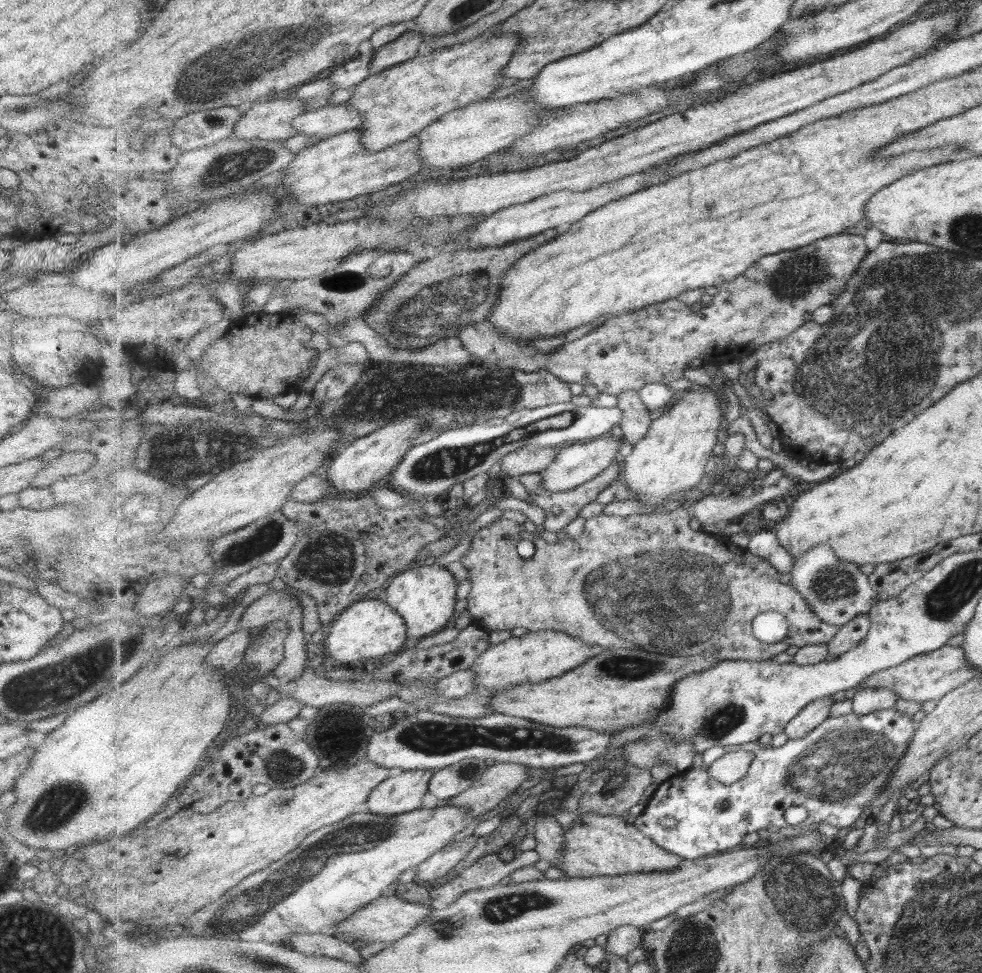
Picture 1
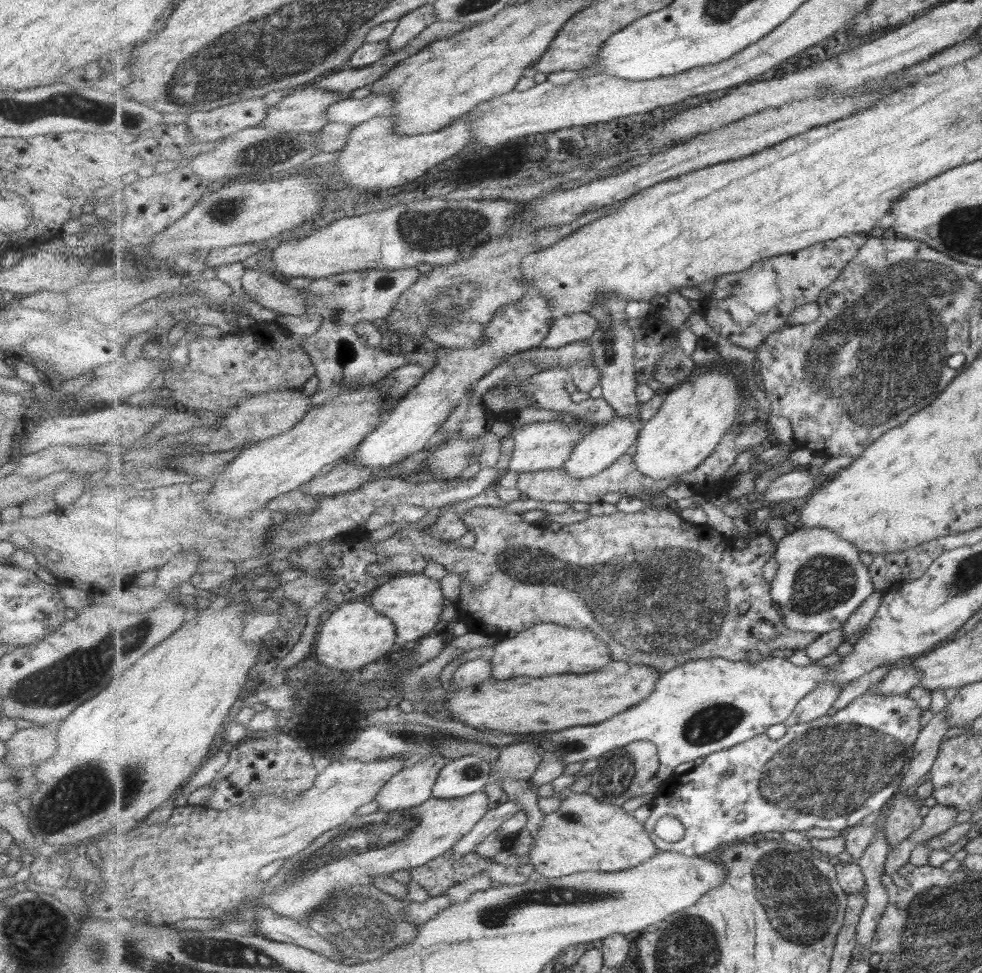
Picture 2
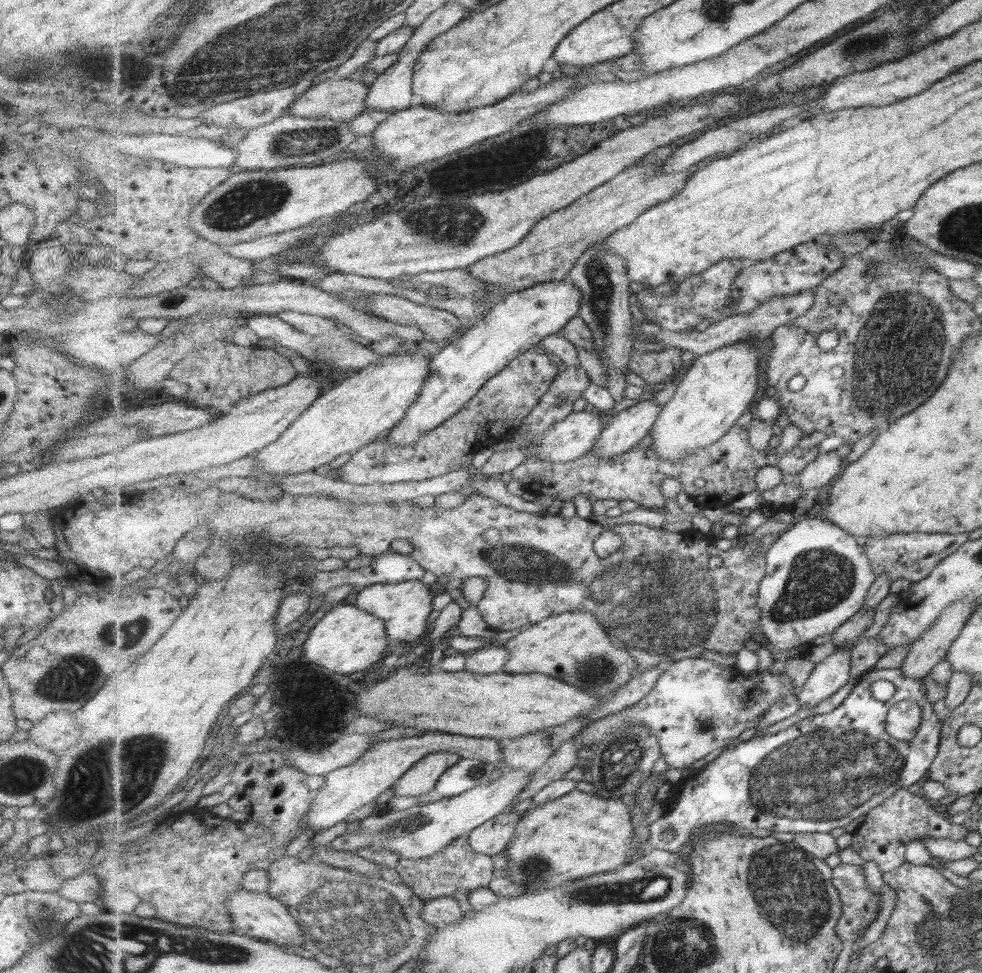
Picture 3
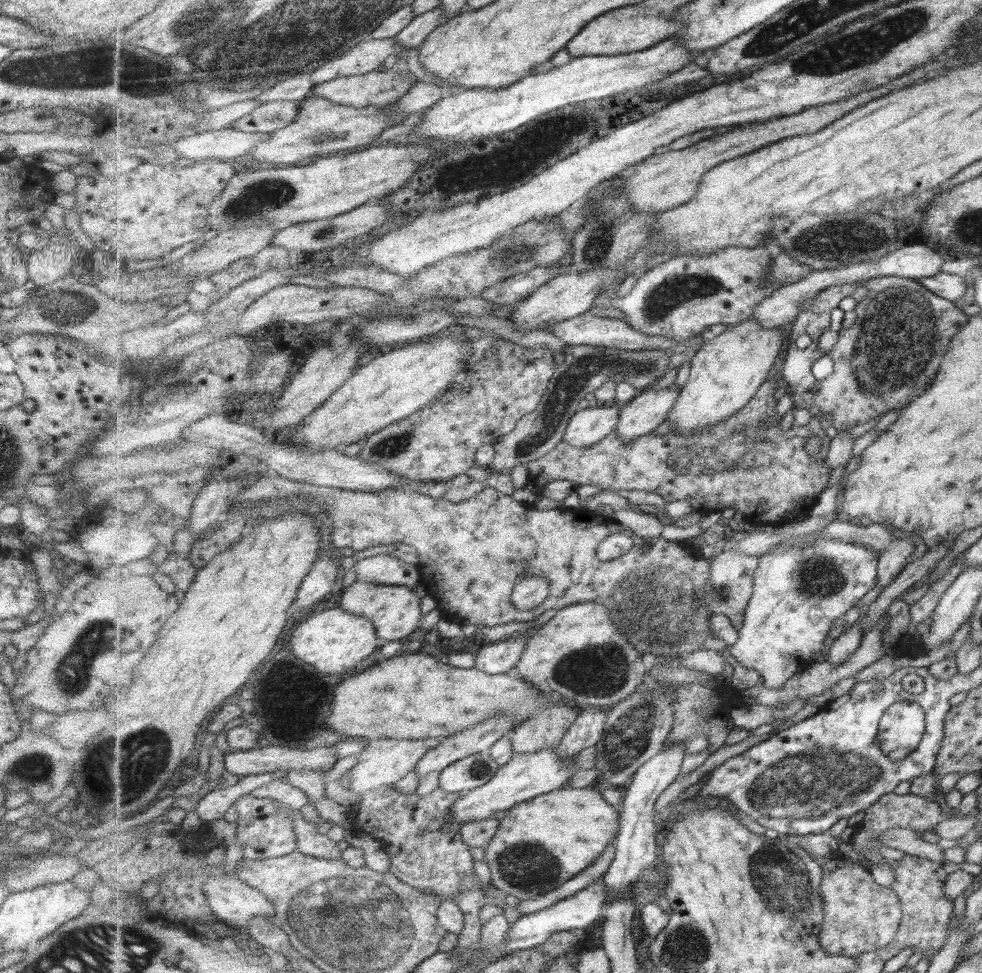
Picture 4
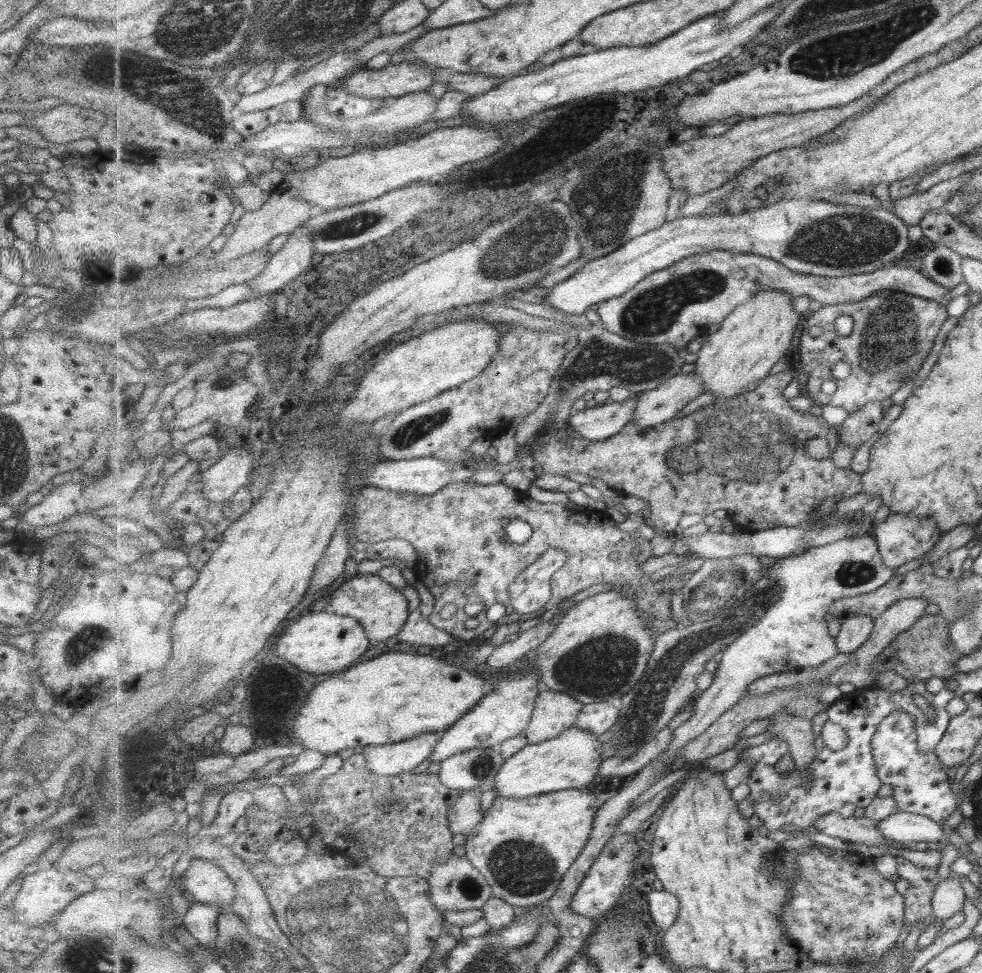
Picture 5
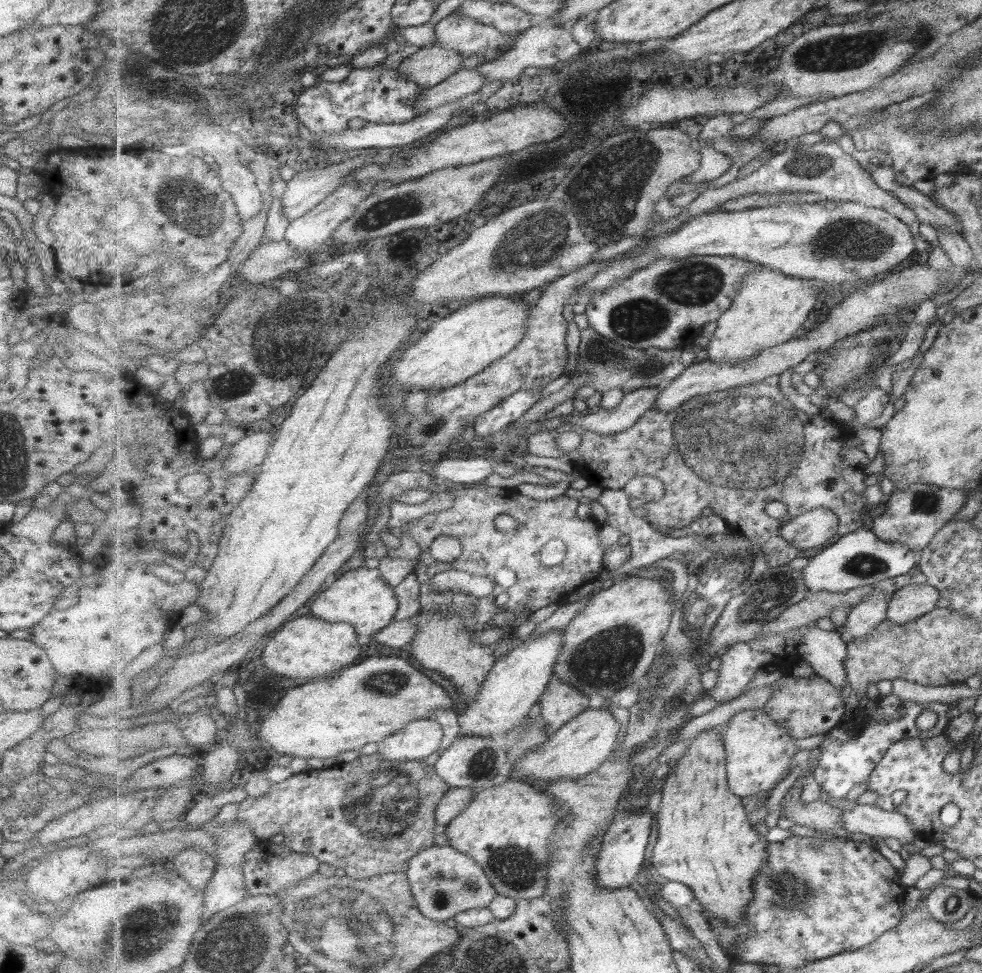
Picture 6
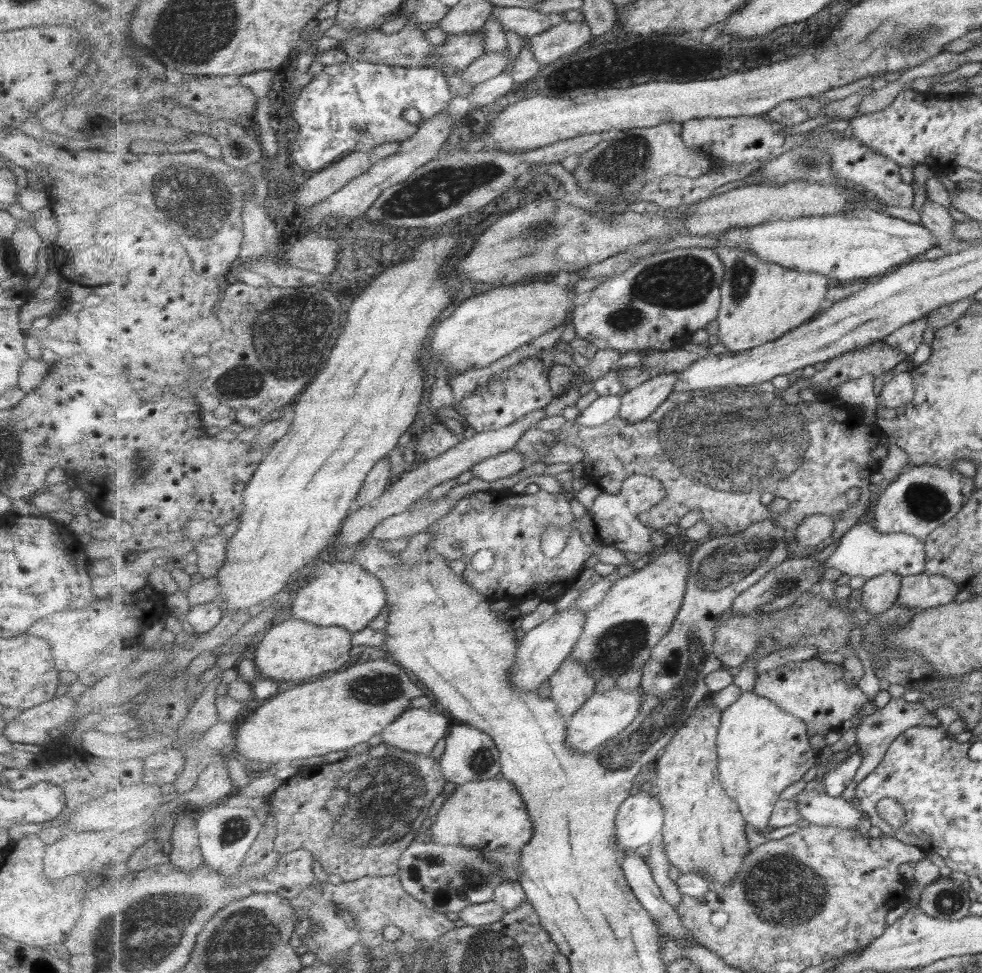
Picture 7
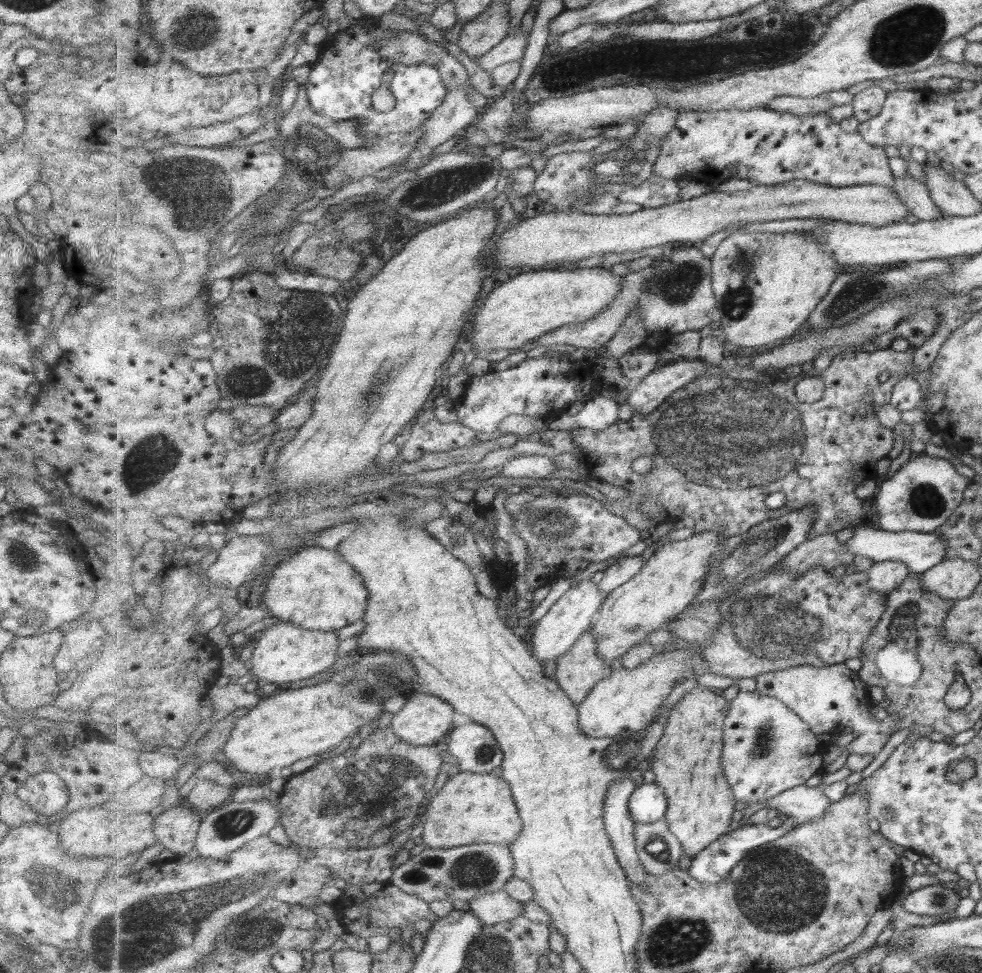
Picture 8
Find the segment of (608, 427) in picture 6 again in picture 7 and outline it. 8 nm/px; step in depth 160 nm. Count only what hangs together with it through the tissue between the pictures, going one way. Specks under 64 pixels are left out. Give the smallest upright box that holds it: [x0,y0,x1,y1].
[619,373,677,423]

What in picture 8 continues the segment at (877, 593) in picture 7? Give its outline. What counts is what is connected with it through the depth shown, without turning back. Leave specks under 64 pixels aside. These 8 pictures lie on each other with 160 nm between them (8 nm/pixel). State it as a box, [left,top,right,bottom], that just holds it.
[867,561,908,597]

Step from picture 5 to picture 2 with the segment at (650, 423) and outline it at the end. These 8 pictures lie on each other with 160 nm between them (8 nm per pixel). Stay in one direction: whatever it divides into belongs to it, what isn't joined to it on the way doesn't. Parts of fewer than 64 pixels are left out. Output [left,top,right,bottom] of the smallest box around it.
[563,416,643,479]

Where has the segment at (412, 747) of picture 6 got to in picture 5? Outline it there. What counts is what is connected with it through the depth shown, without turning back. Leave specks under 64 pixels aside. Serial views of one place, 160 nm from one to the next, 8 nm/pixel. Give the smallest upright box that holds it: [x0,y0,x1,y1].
[364,732,442,776]

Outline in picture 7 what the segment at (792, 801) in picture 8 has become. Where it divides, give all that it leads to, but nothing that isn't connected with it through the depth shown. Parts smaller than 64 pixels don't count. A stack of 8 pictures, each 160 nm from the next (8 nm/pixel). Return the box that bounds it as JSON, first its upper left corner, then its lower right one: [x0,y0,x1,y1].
[795,790,864,829]

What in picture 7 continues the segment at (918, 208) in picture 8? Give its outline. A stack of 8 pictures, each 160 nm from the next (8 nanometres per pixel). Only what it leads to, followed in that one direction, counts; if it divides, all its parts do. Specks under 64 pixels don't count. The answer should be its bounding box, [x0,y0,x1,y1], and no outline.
[918,199,965,253]

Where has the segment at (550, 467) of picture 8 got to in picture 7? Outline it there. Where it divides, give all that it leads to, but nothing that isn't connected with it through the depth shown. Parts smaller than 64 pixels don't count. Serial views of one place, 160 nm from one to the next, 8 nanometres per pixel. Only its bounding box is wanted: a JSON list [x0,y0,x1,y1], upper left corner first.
[471,450,526,482]

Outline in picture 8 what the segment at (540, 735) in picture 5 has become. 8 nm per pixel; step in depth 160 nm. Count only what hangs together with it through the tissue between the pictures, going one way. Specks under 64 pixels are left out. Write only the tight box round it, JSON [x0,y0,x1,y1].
[553,629,613,706]

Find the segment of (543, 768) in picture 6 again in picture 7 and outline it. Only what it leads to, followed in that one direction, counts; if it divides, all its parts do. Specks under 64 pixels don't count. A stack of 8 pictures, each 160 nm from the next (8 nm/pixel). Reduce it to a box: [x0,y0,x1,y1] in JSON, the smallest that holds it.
[568,686,644,753]

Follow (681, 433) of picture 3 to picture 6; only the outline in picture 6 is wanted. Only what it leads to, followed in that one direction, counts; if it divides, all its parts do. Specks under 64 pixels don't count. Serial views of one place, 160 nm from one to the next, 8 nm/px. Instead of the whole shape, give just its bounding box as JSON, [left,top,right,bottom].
[706,267,820,365]

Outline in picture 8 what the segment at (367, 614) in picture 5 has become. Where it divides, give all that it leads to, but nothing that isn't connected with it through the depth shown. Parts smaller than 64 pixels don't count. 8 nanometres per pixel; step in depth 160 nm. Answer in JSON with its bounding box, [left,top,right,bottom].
[260,544,371,632]

